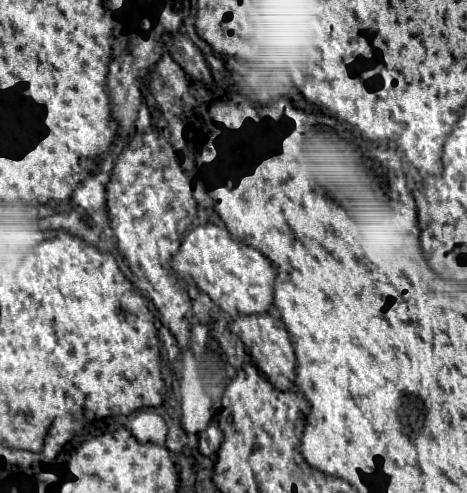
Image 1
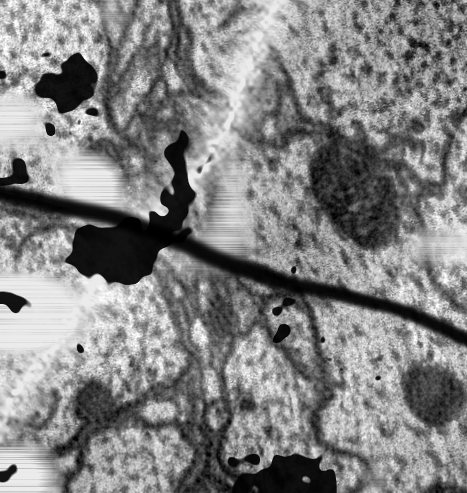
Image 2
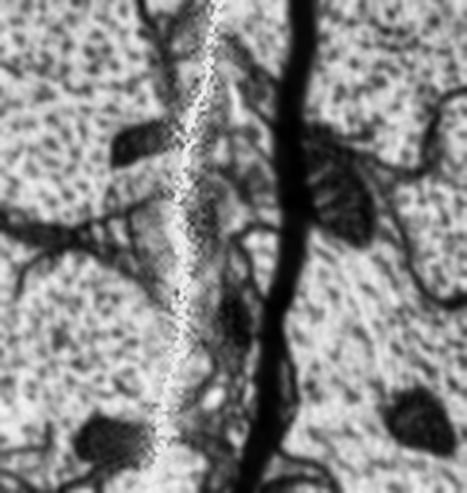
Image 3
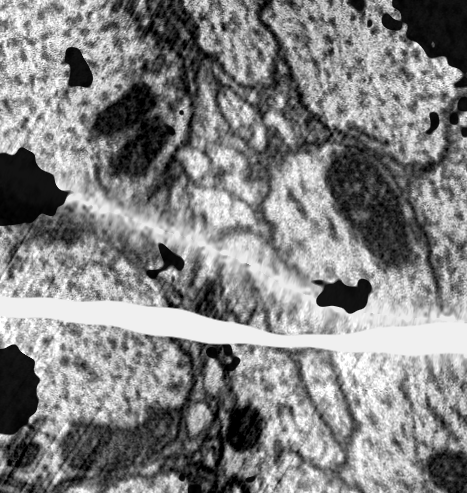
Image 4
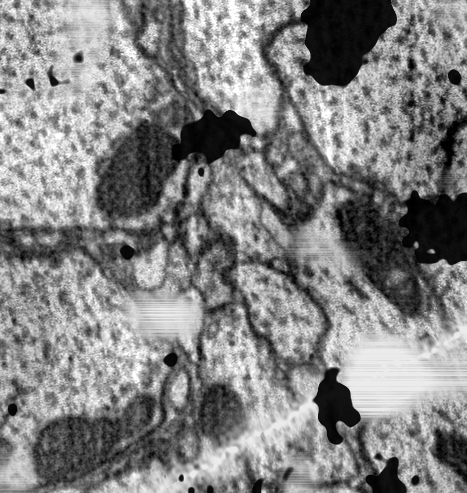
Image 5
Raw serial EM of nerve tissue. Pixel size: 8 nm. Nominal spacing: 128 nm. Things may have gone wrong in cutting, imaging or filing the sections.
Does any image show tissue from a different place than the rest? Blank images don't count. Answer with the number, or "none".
none

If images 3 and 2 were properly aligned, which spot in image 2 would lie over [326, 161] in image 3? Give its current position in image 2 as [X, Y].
[366, 185]

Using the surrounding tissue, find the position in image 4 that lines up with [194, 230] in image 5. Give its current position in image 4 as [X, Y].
[193, 212]

